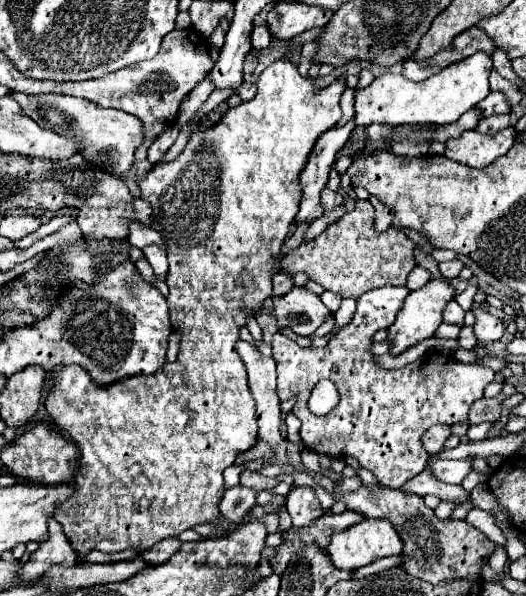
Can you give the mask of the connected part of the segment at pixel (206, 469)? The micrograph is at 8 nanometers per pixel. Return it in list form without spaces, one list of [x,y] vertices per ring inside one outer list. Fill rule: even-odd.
[[[281,57],[277,61],[273,61],[261,75],[257,81],[257,93],[251,101],[243,101],[235,107],[231,107],[219,123],[211,125],[211,127],[203,127],[199,121],[175,121],[175,125],[181,129],[189,127],[189,139],[185,149],[181,151],[181,155],[173,161],[167,163],[159,163],[155,165],[151,171],[147,171],[145,175],[137,177],[137,187],[141,191],[141,199],[145,199],[151,207],[151,229],[159,231],[163,235],[163,241],[167,245],[167,259],[169,259],[169,271],[167,271],[167,287],[169,287],[169,295],[167,295],[167,305],[171,311],[171,323],[173,323],[173,331],[175,335],[179,335],[181,343],[179,343],[179,355],[177,361],[173,363],[165,363],[165,369],[153,373],[153,375],[131,375],[125,377],[121,381],[113,381],[109,385],[97,385],[91,375],[81,369],[79,365],[59,365],[51,371],[51,381],[53,385],[49,387],[49,393],[45,397],[45,409],[51,415],[53,423],[57,425],[57,429],[61,429],[65,435],[69,435],[69,439],[77,445],[79,449],[79,471],[75,475],[75,495],[71,495],[67,501],[63,501],[57,509],[55,509],[55,519],[63,525],[65,535],[69,537],[71,545],[75,547],[77,553],[87,555],[93,549],[99,549],[103,553],[115,553],[115,551],[123,551],[127,547],[137,547],[139,551],[145,551],[149,547],[153,547],[157,541],[167,539],[167,537],[177,537],[181,531],[191,529],[193,525],[199,523],[211,523],[219,519],[219,501],[223,497],[225,491],[225,483],[223,483],[223,471],[233,465],[237,453],[247,451],[253,447],[255,443],[255,433],[257,433],[257,421],[255,421],[255,403],[253,397],[249,393],[247,387],[247,371],[245,365],[241,361],[241,357],[235,351],[235,343],[239,341],[239,327],[245,325],[247,315],[253,313],[253,309],[257,311],[261,307],[261,303],[271,297],[271,277],[273,277],[273,269],[277,265],[277,257],[279,251],[287,239],[289,233],[289,225],[291,221],[295,221],[295,215],[299,211],[299,201],[301,201],[301,181],[299,175],[305,169],[309,155],[317,143],[317,139],[331,129],[339,119],[341,119],[341,93],[345,91],[345,77],[335,79],[331,85],[317,89],[315,79],[313,77],[303,77],[299,75],[299,69],[295,63],[289,61],[289,57]]]

